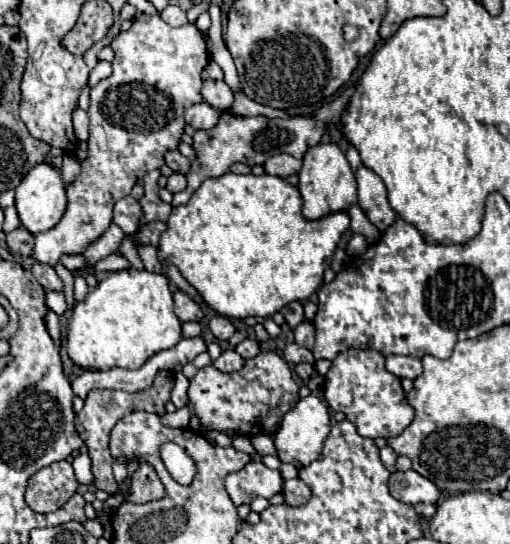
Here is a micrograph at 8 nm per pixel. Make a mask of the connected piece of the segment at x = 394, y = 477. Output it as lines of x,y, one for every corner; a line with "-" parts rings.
414,469
402,473
396,471
390,475
390,493
394,495
394,499
402,501
402,503
436,503
440,499
440,491
438,487
422,477
420,473
416,473

